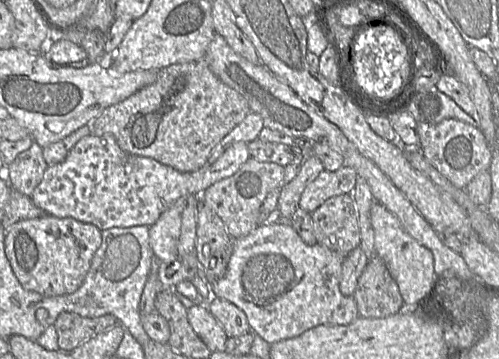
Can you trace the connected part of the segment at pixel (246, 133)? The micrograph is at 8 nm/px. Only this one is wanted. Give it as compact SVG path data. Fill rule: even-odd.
M250 112L242 122L236 125L212 150L207 164L214 163L228 148L237 142L252 142L264 128L262 117Z

